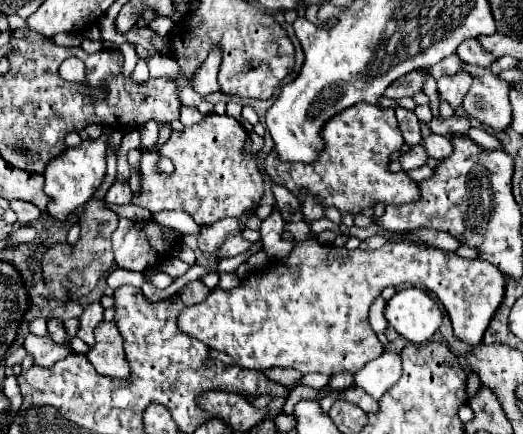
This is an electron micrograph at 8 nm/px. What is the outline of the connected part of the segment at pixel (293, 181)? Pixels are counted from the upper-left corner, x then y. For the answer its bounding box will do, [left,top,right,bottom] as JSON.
[264,102,418,214]

